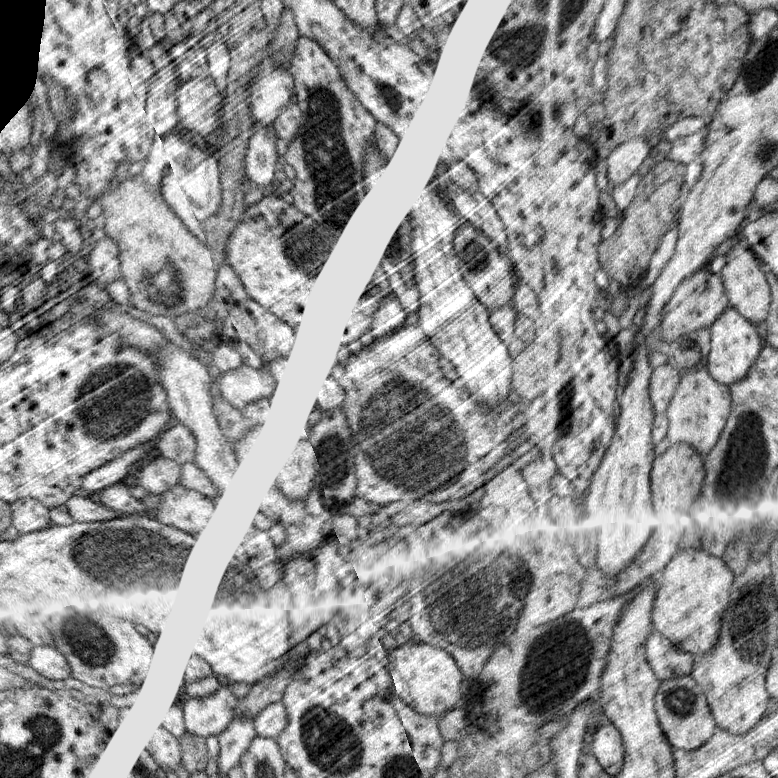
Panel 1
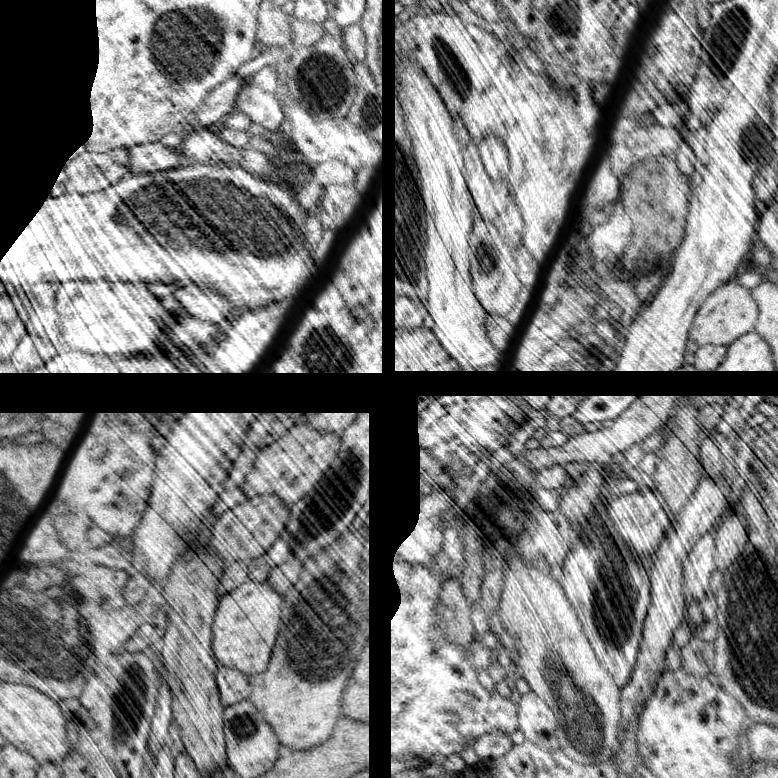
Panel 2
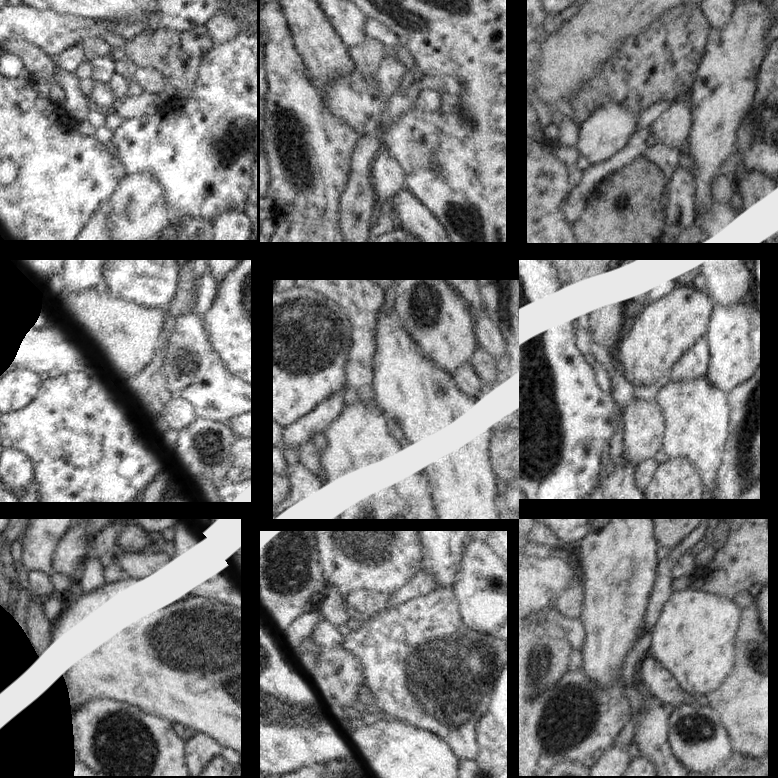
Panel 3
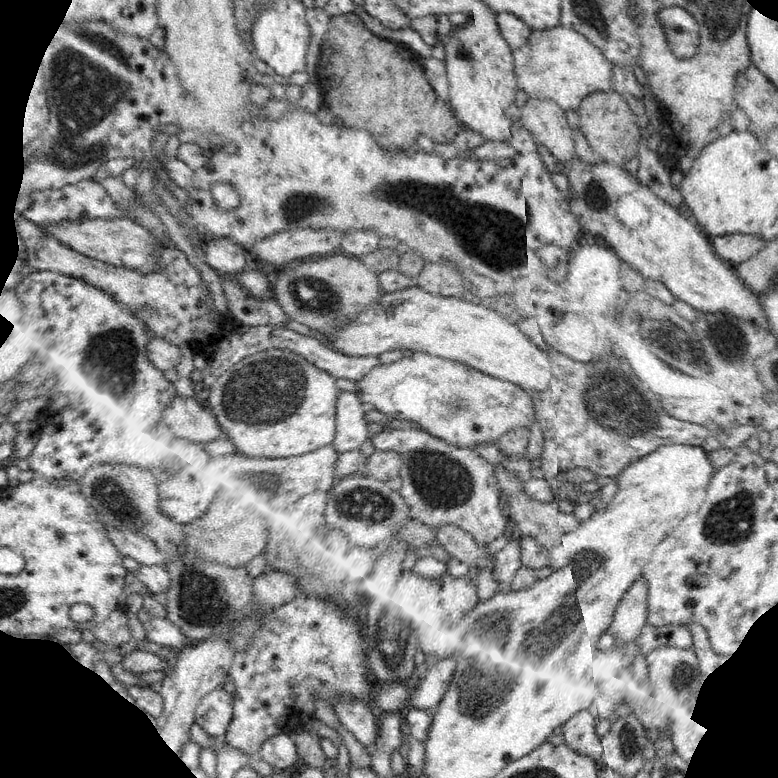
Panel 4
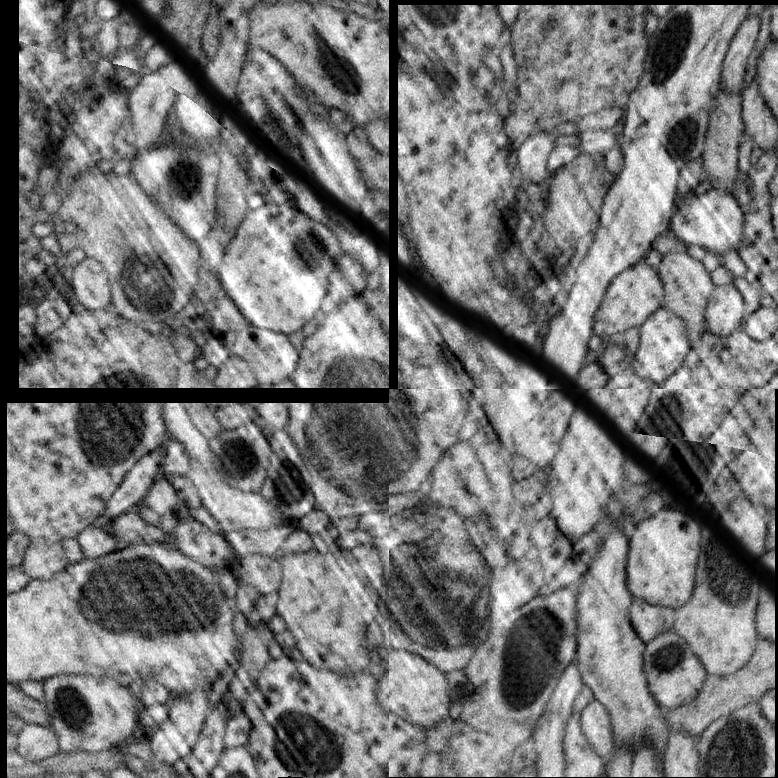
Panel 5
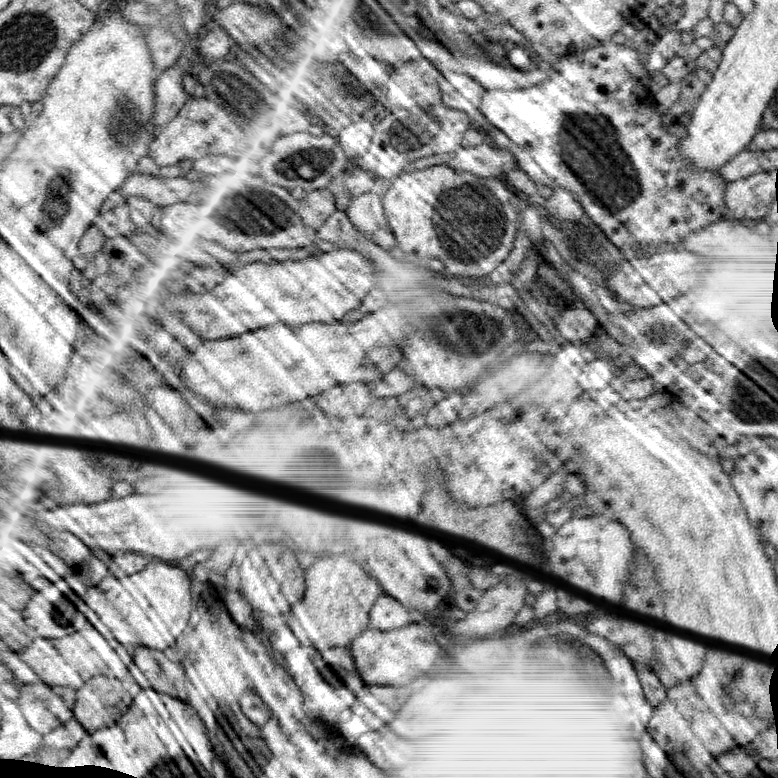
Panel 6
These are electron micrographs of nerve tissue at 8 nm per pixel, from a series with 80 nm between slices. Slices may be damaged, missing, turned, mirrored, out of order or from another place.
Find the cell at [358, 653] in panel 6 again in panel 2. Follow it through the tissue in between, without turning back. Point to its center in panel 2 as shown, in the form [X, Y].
[751, 366]

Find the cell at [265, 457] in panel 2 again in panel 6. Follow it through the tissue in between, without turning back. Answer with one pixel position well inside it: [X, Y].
[333, 606]

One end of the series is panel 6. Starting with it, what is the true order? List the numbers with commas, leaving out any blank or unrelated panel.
6, 4, 3, 1, 5, 2

